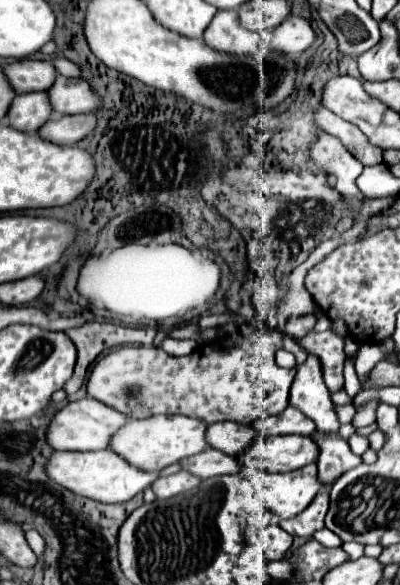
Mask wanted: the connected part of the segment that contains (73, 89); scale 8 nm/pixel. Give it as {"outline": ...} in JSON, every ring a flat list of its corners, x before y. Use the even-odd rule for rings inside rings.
{"outline":[[58,75,46,93,56,115,90,113,100,103,96,93,84,79,68,79]]}

